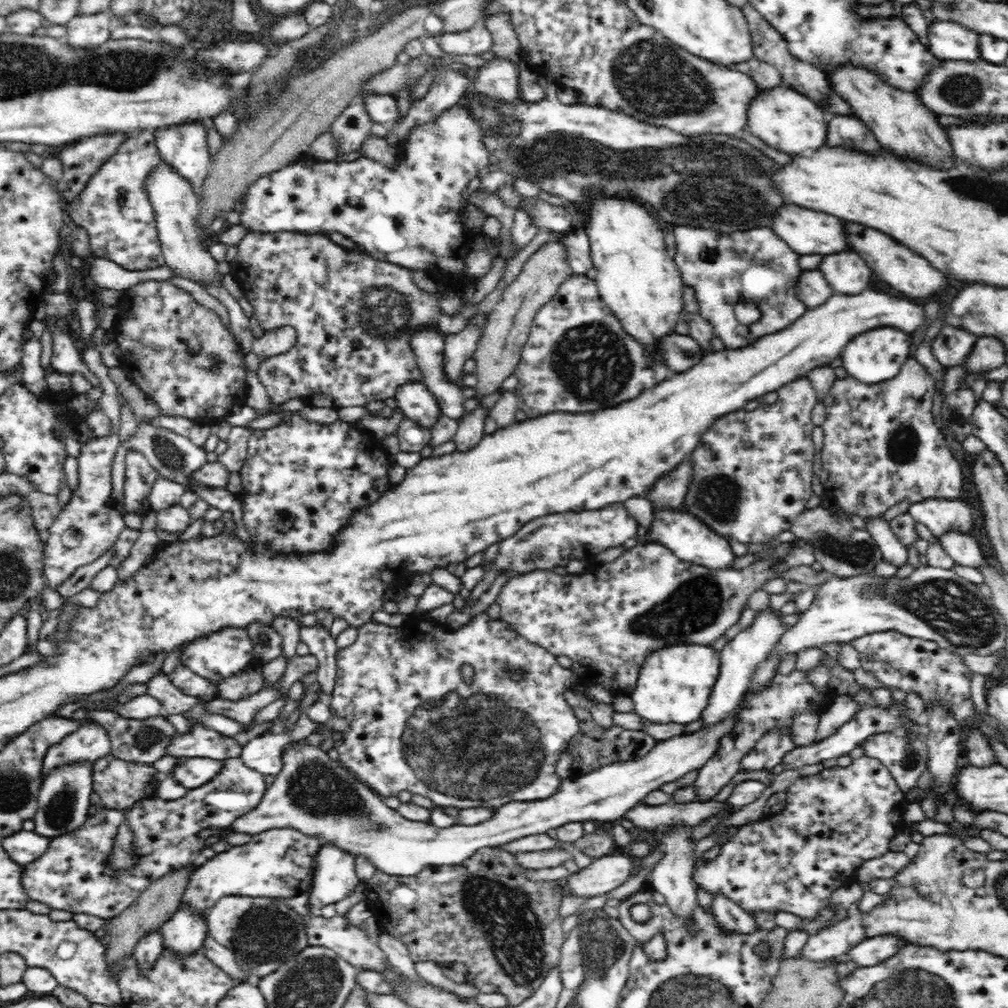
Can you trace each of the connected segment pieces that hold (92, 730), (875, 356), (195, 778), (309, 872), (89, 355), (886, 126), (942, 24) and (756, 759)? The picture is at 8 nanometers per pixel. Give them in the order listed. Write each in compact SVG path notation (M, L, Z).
M96 722L79 727L78 731L64 737L62 742L47 748L40 760L42 778L63 765L94 764L111 754L111 741L106 730Z
M878 327L855 337L843 351L842 366L850 377L860 382L877 383L894 378L899 373L906 359L910 357L912 334L898 327Z
M180 757L180 762L172 769L171 776L187 789L193 789L207 783L219 771L220 765L218 760Z
M272 828L251 835L248 843L230 846L227 851L216 853L198 866L181 902L208 914L211 906L223 895L292 897L300 892L308 893L313 885L315 858L322 845L322 835L314 837L292 828Z
M76 294L75 313L80 319L79 337L85 340L83 361L100 379L102 396L97 400L100 410L110 419L111 435L90 437L81 444L78 460L78 486L71 492L71 499L63 506L50 528L46 530L43 543L43 571L46 582L54 588L66 580L79 566L90 564L102 556L110 546L115 544L121 530L125 527L123 513L116 509L116 501L112 498L111 470L120 443L120 400L118 390L108 375L108 367L102 363L100 353L90 347L88 340L92 338L96 328L96 310L94 303Z
M864 64L856 68L832 68L828 80L833 92L852 106L853 114L874 133L882 147L892 148L898 155L912 155L935 165L947 165L953 150L947 131L937 121L937 114L916 93L906 92L886 83L877 71Z
M933 21L927 26L929 51L939 59L982 59L977 32L952 21Z
M790 729L772 730L764 734L758 743L740 760L740 768L745 771L770 769L782 762L786 754L800 748L793 742Z

